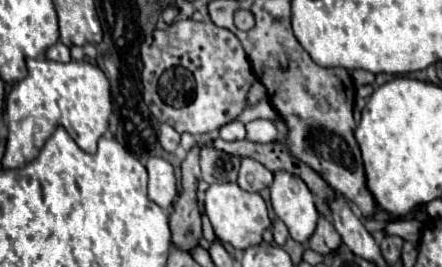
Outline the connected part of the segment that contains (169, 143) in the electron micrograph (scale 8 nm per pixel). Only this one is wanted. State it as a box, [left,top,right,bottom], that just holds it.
[159,123,181,151]

